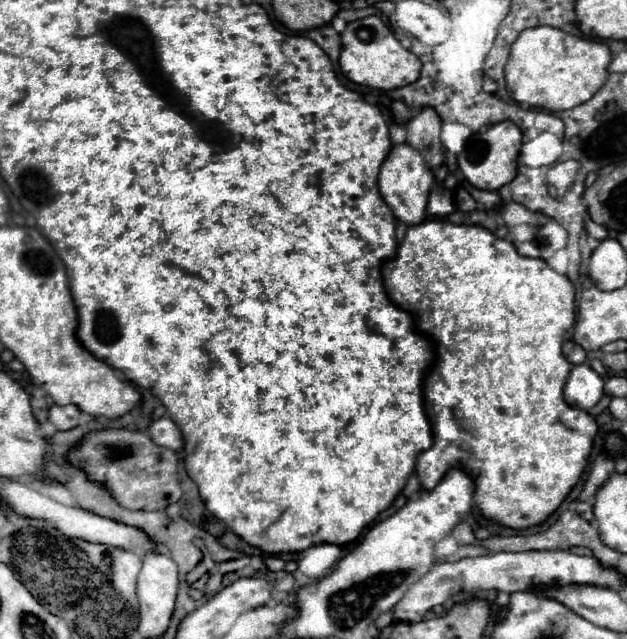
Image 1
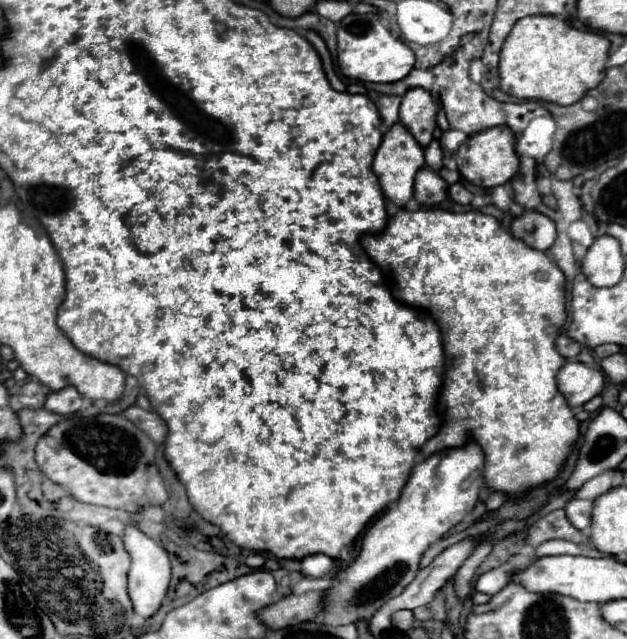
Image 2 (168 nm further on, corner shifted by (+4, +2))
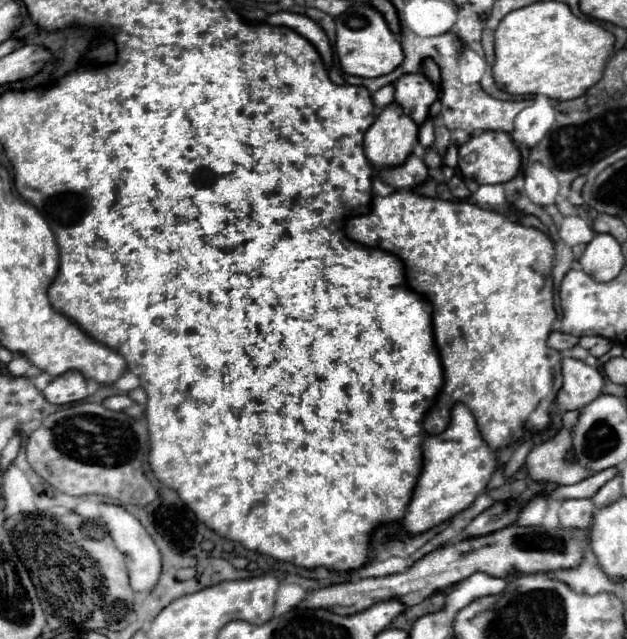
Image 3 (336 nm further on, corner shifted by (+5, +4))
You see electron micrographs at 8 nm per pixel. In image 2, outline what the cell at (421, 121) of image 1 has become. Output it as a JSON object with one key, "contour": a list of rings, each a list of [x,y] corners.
{"contour":[[[422,88],[408,90],[400,104],[400,122],[410,130],[416,142],[426,148],[436,128],[436,106],[432,96]]]}

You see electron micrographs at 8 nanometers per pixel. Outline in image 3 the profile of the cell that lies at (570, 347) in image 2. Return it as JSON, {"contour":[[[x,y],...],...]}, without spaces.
{"contour":[[[551,332],[551,334],[549,334],[549,340],[547,340],[549,348],[555,348],[555,350],[559,350],[559,352],[573,348],[577,342],[579,342],[577,336],[573,336],[573,334],[563,334],[563,332]]]}

